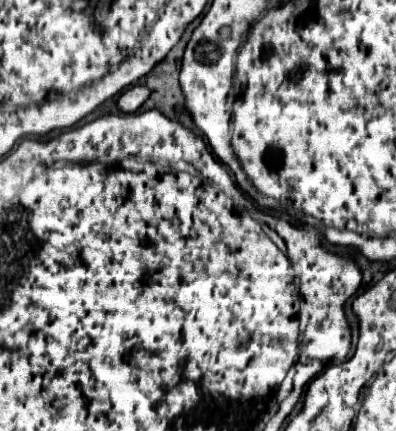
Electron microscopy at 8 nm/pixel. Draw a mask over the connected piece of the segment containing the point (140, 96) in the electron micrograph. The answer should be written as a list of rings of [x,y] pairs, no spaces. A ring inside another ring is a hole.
[[[132,86],[118,98],[118,108],[122,112],[136,112],[150,96],[150,90],[146,86]]]

